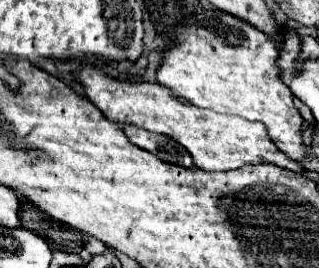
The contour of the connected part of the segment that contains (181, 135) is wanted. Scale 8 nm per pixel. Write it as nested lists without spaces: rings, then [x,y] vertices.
[[[85,64],[75,70],[75,80],[83,86],[87,98],[109,120],[119,124],[137,124],[149,132],[171,136],[181,146],[185,146],[185,150],[193,156],[195,166],[201,170],[235,170],[249,162],[271,162],[293,172],[303,170],[299,162],[287,158],[283,152],[277,152],[277,146],[269,140],[263,124],[243,120],[241,116],[229,116],[207,108],[197,108],[187,100],[181,100],[181,96],[177,96],[171,88],[155,82],[129,82],[111,78],[93,64]]]

